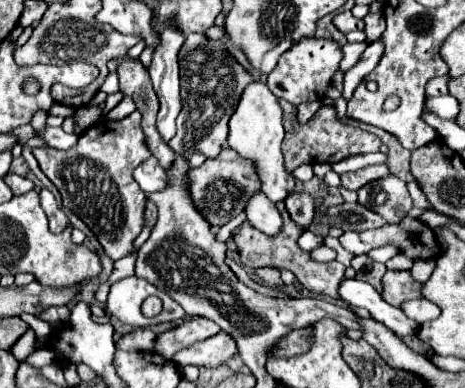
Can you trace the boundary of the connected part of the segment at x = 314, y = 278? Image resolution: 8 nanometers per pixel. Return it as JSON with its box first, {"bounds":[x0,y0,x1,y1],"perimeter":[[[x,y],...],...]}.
{"bounds":[236,203,346,299],"perimeter":[[[278,203],[278,211],[282,213],[282,219],[284,219],[284,227],[282,227],[282,233],[276,237],[276,239],[270,239],[268,235],[260,233],[258,229],[254,229],[250,223],[244,223],[238,231],[236,231],[236,245],[240,249],[240,257],[242,257],[242,265],[246,267],[276,267],[276,269],[290,269],[296,279],[308,287],[312,293],[322,293],[322,295],[330,295],[334,299],[340,299],[338,295],[338,287],[344,279],[344,271],[346,267],[342,263],[336,263],[336,261],[330,261],[330,263],[314,263],[314,259],[310,259],[310,253],[308,251],[302,251],[298,247],[298,237],[304,233],[304,229],[300,225],[296,225],[284,203]]]}

